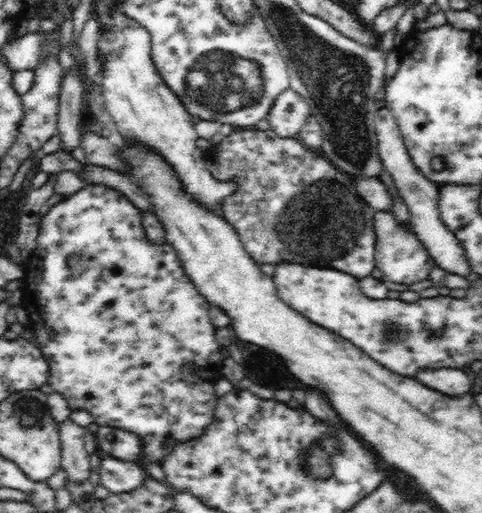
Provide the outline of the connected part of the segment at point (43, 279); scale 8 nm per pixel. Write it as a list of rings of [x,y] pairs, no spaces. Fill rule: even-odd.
[[[87,184],[72,196],[64,197],[53,205],[50,210],[38,222],[36,250],[24,264],[23,281],[26,285],[26,301],[23,307],[28,311],[32,332],[36,344],[48,361],[50,376],[48,384],[59,392],[67,400],[71,410],[87,410],[94,417],[93,422],[99,426],[108,425],[114,428],[130,431],[140,437],[143,443],[144,457],[141,464],[161,463],[167,451],[164,445],[168,438],[173,438],[176,443],[184,443],[188,439],[198,438],[213,421],[216,403],[219,397],[216,395],[214,385],[223,377],[223,361],[220,351],[222,347],[216,341],[216,328],[212,324],[209,310],[211,304],[202,296],[189,276],[184,272],[183,266],[177,257],[172,245],[164,243],[156,245],[150,242],[142,223],[140,222],[142,210],[140,210],[126,195],[119,190],[114,190],[103,184]],[[70,256],[76,256],[80,261],[77,267],[67,267]]]

